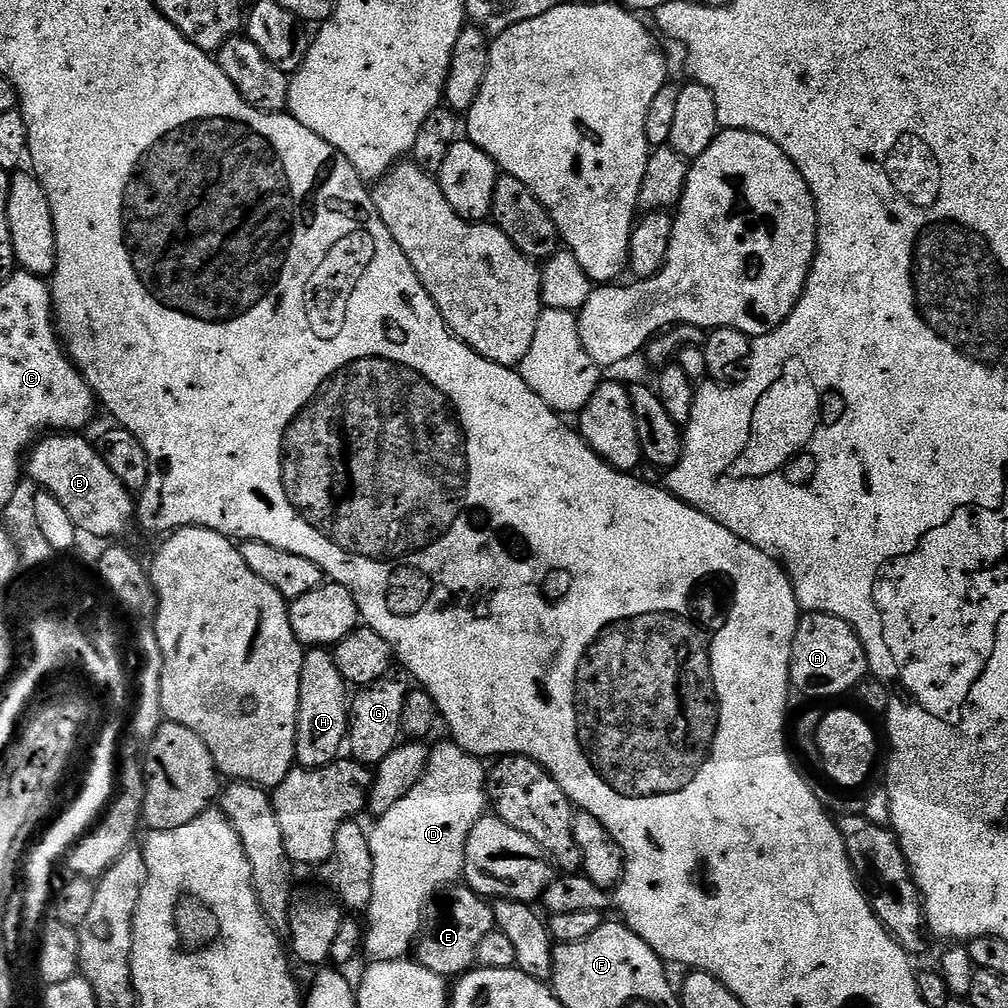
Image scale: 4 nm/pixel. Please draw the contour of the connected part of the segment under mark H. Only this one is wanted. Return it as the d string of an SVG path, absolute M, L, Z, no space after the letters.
M309 649L300 675L300 709L296 723L296 764L301 768L324 768L341 759L348 740L350 685L338 670L329 649Z

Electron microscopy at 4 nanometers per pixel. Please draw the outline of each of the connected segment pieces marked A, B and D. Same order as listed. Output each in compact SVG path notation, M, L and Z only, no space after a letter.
M804 612L800 618L800 625L796 631L794 638L794 646L792 647L792 688L800 691L804 696L840 696L843 692L851 693L861 680L869 675L868 655L862 646L862 642L858 638L858 634L846 622L842 622L842 618L834 618L825 612Z
M80 434L45 435L27 457L27 479L29 476L34 483L40 484L36 486L58 498L81 533L120 536L134 524L138 512L137 501L133 493L122 482L118 482L110 466L102 462L99 447L82 437Z
M455 742L444 743L431 749L428 769L418 786L397 808L379 817L376 829L368 832L374 858L374 898L366 913L362 952L371 963L402 960L413 951L430 905L463 877L470 830L490 804L485 761L469 756Z

